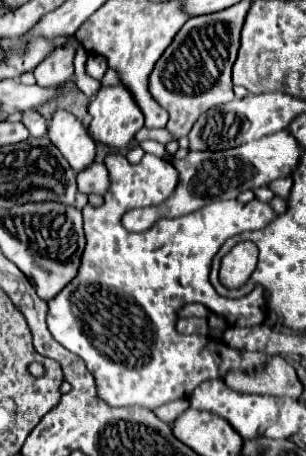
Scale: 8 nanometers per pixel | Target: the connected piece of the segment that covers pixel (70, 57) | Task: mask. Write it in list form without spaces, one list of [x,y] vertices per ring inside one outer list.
[[[76,36],[70,38],[66,46],[54,48],[48,58],[44,58],[36,68],[34,68],[34,78],[36,84],[40,86],[58,86],[64,84],[74,76],[74,56],[78,50],[80,42]]]

